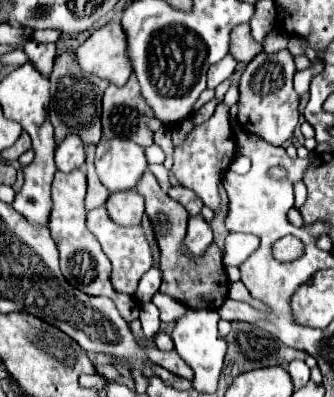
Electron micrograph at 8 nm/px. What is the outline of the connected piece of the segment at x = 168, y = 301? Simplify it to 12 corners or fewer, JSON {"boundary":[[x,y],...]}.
{"boundary":[[161,292],[153,304],[161,312],[161,322],[175,322],[185,306]]}

